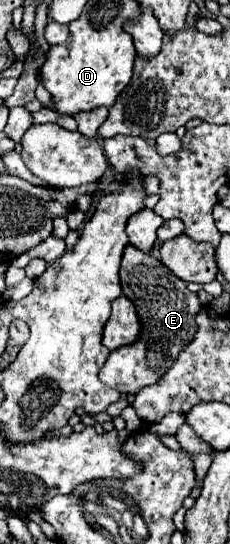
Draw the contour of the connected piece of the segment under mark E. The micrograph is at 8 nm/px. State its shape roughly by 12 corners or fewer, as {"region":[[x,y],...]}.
{"region":[[127,245],[121,289],[135,343],[109,353],[105,385],[155,385],[197,333],[197,293]]}

